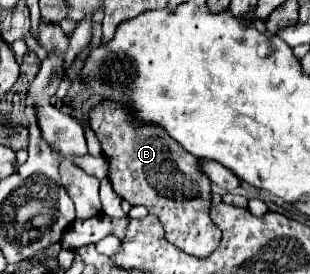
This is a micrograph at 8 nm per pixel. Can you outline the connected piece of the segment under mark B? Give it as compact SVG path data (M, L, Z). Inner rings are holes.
M111 100L95 104L89 112L91 128L95 130L103 148L103 156L109 162L109 182L113 190L131 206L145 206L151 214L155 214L165 226L165 236L171 244L175 244L177 248L181 248L191 256L199 256L199 258L209 256L219 246L221 230L217 230L217 226L209 218L211 180L201 172L201 160L185 152L185 148L179 142L175 142L159 124L135 126L135 120L129 114L131 112L127 104L111 102Z

